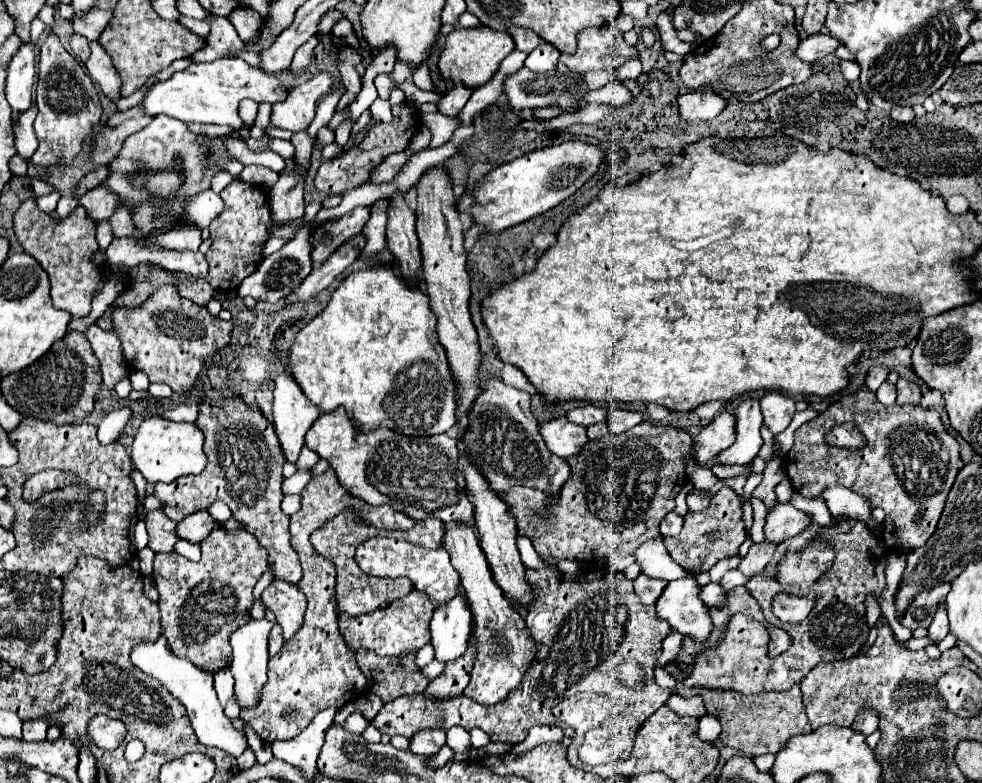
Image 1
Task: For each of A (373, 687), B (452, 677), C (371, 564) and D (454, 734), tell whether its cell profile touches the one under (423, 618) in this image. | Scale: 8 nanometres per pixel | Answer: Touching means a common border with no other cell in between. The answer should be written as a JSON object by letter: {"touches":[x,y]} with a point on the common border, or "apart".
{"A":{"touches":[383,656]},"B":"apart","C":{"touches":[425,595]},"D":"apart"}

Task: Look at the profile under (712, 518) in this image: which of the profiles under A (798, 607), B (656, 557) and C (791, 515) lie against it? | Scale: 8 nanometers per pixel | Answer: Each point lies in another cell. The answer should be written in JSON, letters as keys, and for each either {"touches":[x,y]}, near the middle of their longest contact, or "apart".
{"A":"apart","B":{"touches":[678,563]},"C":"apart"}

